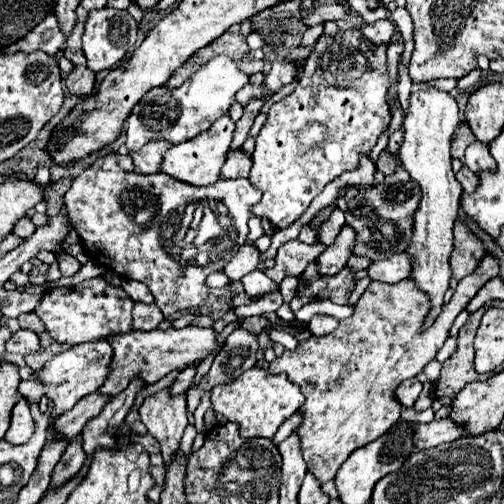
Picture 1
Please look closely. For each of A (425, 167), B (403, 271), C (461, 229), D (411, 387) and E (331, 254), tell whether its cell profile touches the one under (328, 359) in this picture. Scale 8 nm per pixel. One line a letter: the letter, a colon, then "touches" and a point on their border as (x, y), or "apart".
A: touches (430, 304)
B: touches (390, 283)
C: touches (473, 269)
D: touches (398, 386)
E: apart

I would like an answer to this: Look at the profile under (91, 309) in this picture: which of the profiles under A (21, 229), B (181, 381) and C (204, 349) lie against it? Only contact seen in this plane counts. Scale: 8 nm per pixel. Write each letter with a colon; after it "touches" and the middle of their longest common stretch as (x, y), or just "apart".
A: apart
B: apart
C: touches (119, 333)

